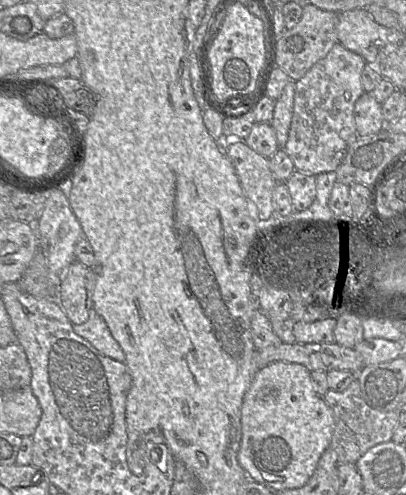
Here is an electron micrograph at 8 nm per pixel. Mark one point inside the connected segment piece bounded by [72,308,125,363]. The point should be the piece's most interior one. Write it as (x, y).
(95, 330)

